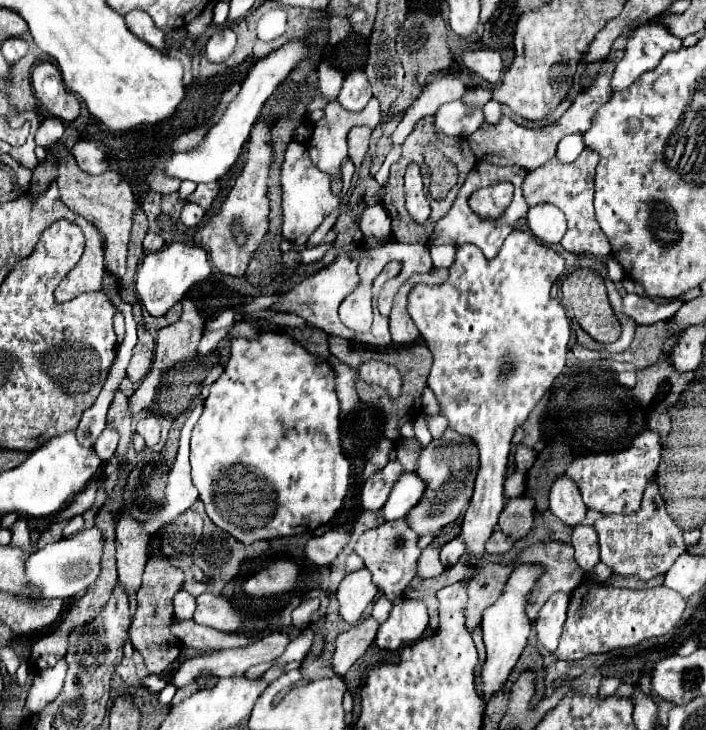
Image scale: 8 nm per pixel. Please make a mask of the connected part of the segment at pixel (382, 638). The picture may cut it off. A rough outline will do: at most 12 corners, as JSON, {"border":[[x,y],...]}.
{"border":[[401,600],[381,624],[375,644],[401,650],[427,630],[423,602]]}

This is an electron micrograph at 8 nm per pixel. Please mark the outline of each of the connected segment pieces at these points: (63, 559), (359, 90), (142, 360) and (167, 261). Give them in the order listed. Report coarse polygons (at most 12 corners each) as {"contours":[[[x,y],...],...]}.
{"contours":[[[93,526],[35,550],[27,576],[43,598],[85,594],[101,574]],[[365,72],[345,76],[337,100],[349,112],[371,100]],[[139,324],[139,340],[127,366],[131,382],[151,370],[155,340]],[[175,242],[143,258],[137,294],[163,316],[209,280],[201,246]]]}

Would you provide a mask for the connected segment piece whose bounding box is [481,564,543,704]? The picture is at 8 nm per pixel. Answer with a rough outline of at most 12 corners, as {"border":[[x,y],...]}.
{"border":[[517,566],[483,614],[481,698],[507,682],[531,632],[541,566]]}

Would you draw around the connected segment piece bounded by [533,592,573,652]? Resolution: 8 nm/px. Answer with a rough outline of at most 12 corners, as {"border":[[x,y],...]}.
{"border":[[555,592],[533,624],[555,652],[573,592]]}

